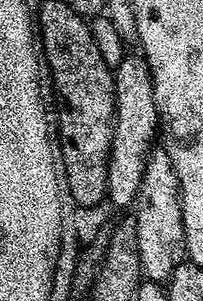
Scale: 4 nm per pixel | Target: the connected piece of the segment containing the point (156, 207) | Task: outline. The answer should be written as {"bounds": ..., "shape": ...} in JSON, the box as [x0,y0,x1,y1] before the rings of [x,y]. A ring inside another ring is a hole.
{"bounds":[133,148,187,283],"shape":[[[162,148],[152,149],[147,155],[139,195],[133,203],[133,217],[143,274],[150,281],[166,283],[186,251],[187,237],[183,227],[183,199],[179,193],[177,172],[173,168],[173,160],[169,160],[166,150]]]}

